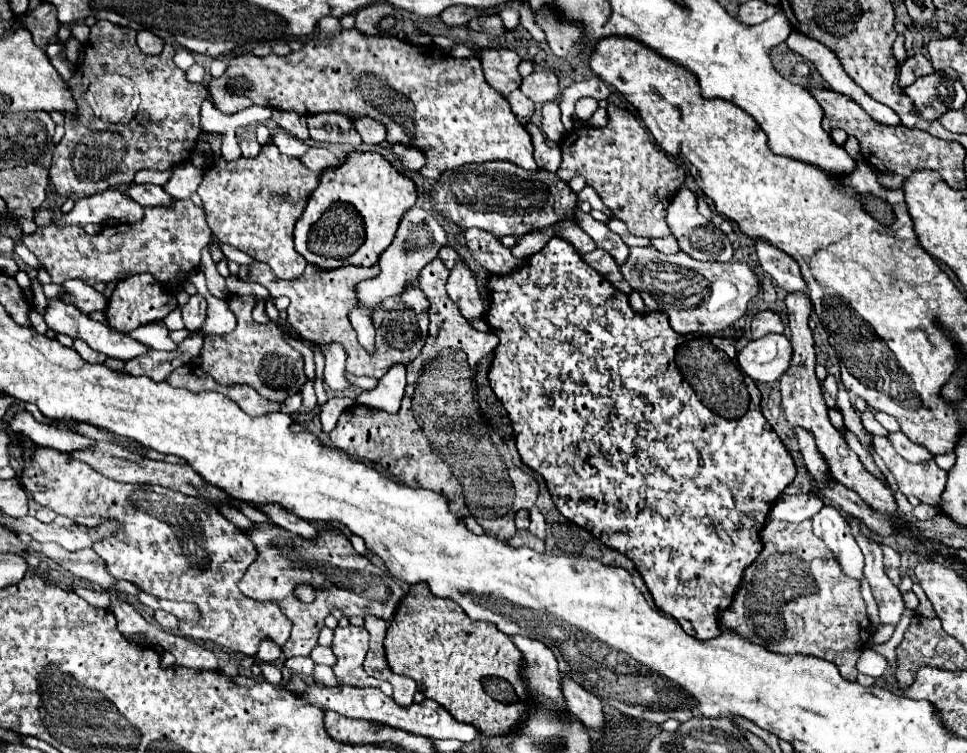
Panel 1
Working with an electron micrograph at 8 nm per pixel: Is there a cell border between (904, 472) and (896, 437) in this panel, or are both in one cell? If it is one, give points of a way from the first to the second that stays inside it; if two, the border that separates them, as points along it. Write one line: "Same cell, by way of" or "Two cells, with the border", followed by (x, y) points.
Two cells, with the border (888, 438), (891, 441), (893, 448), (895, 448), (895, 450), (905, 460), (907, 460), (907, 462), (912, 462), (913, 464), (920, 464), (934, 459)

